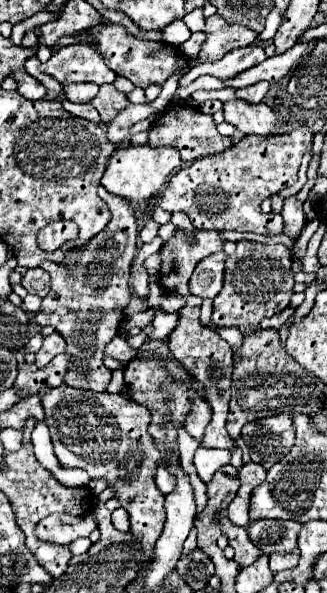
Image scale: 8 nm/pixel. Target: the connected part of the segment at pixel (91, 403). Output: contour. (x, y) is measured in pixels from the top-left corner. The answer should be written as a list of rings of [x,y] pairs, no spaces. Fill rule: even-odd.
[[[68,385],[52,387],[42,395],[44,413],[50,427],[54,453],[60,465],[68,469],[84,469],[90,479],[104,479],[114,489],[116,499],[130,515],[134,537],[146,551],[146,561],[152,557],[156,539],[164,525],[164,495],[154,483],[160,451],[154,437],[148,433],[150,411],[144,405],[124,399],[120,393],[92,393],[88,389],[76,389]]]

